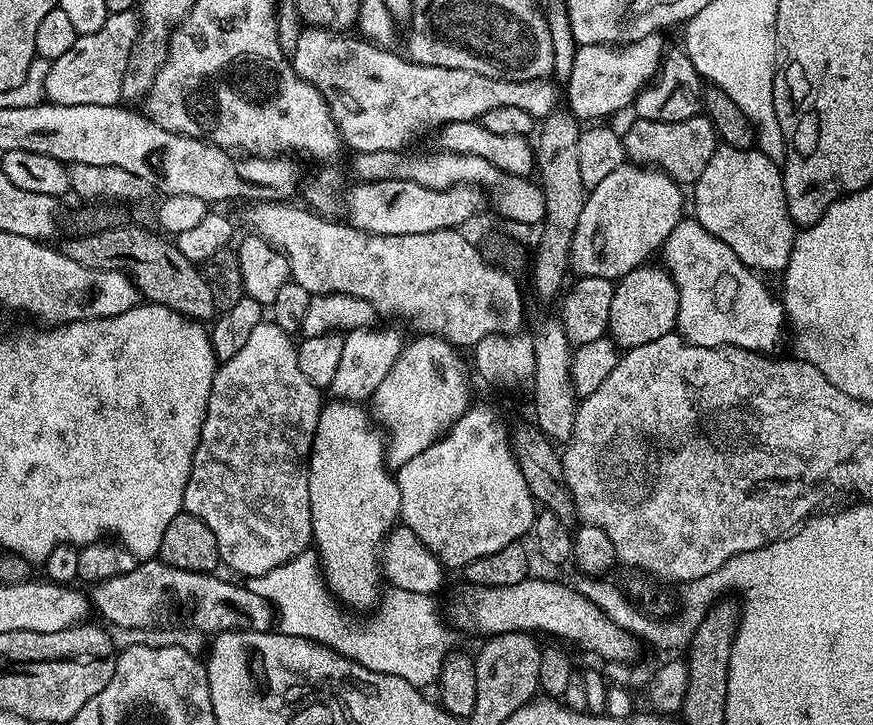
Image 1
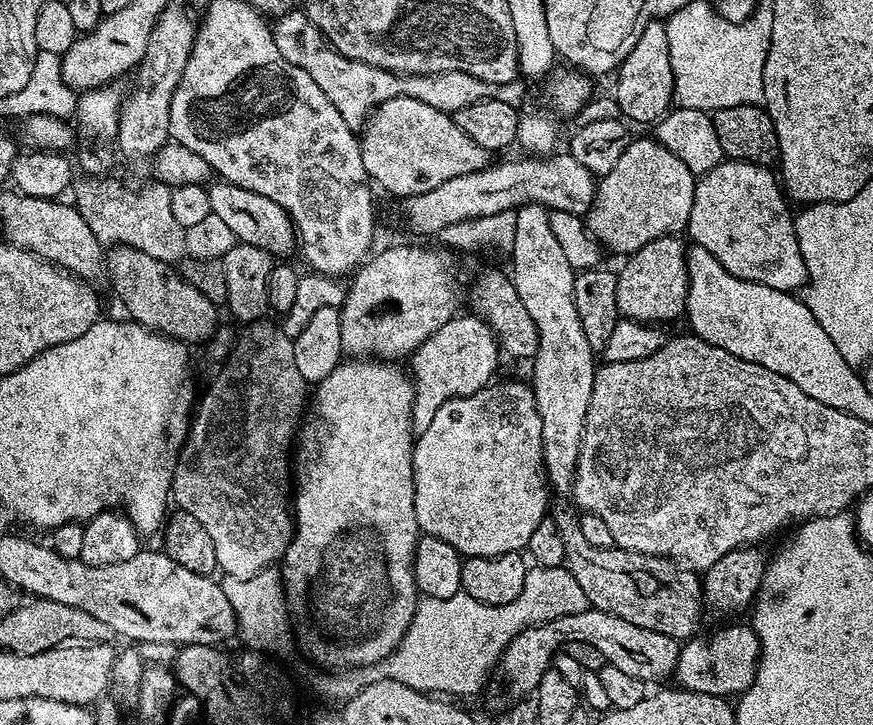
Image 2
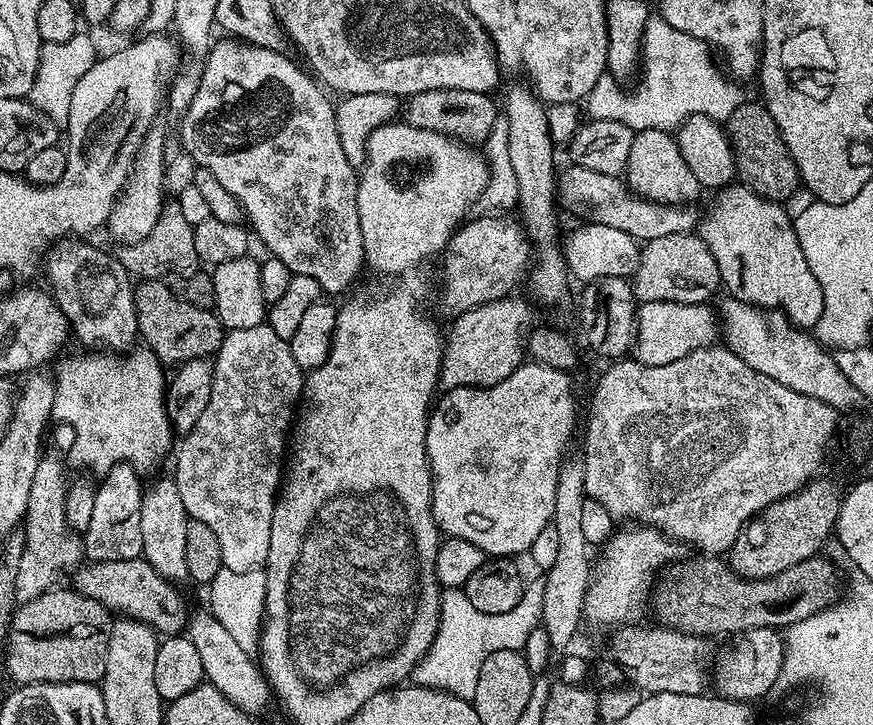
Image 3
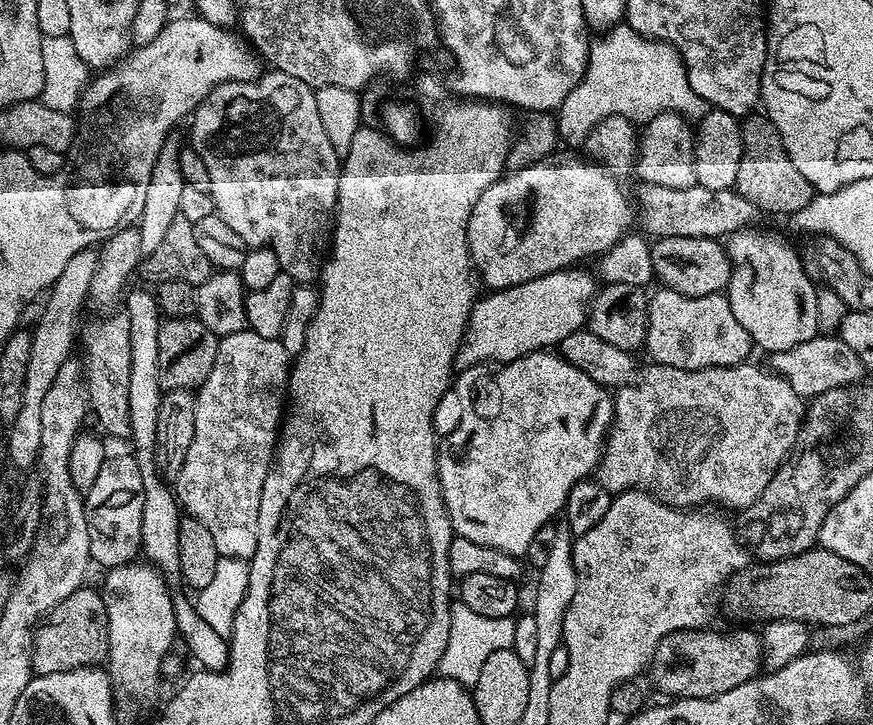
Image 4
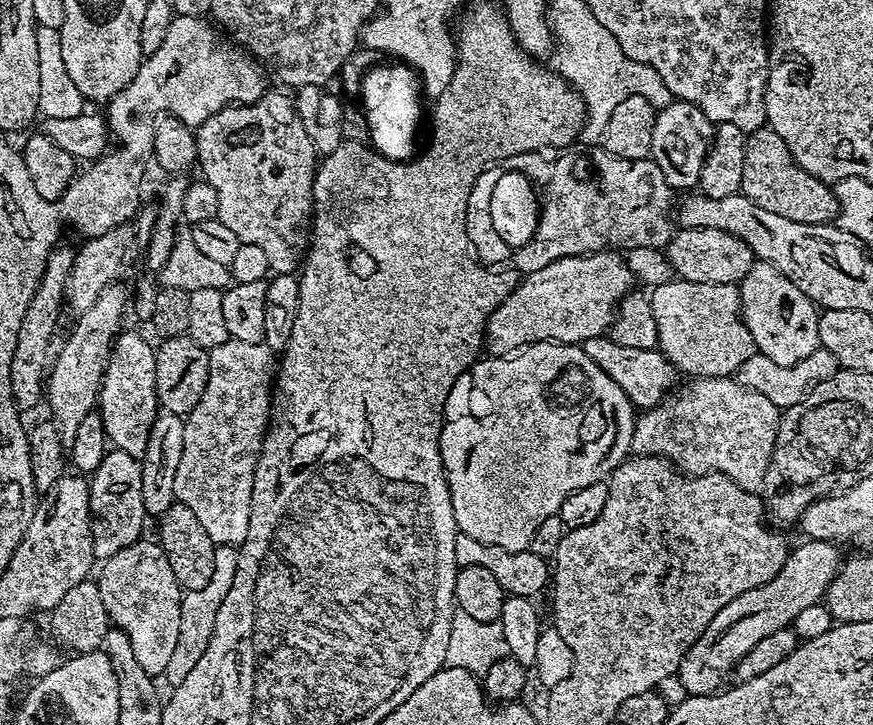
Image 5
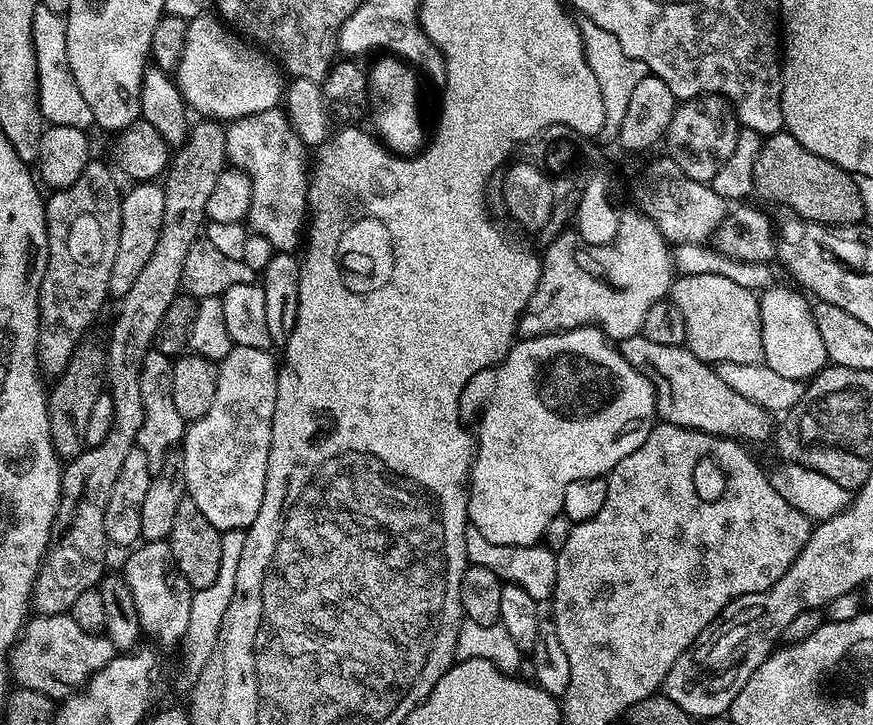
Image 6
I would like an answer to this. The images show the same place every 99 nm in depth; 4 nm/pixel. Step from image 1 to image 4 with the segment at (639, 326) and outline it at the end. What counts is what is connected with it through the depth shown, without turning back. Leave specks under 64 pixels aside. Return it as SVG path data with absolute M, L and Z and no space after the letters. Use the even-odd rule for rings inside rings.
M662 238L652 244L652 271L665 288L683 296L705 296L727 289L732 263L727 247L719 239Z

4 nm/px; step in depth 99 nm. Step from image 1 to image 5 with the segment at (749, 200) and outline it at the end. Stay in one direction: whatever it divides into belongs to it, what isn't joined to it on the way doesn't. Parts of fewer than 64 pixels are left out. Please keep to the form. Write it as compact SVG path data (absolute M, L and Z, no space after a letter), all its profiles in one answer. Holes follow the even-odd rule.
M756 260L738 287L741 315L754 338L759 355L778 362L778 366L794 366L802 362L802 358L810 358L810 354L814 354L814 350L820 347L820 335L818 334L820 312L817 305L813 304L810 298L806 298L806 294L802 294L802 290L798 290L798 286L794 286L794 282L782 270L765 260Z

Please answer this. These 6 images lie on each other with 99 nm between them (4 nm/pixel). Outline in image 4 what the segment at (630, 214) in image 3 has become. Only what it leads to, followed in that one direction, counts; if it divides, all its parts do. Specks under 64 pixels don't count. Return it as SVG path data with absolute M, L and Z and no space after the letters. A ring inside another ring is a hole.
M641 183L640 202L638 198L638 224L642 229L643 235L648 238L661 240L662 238L727 238L734 232L740 232L743 228L751 228L757 222L758 213L746 198L742 198L735 190L706 190L702 187L683 188L674 190L666 186L654 186L653 184Z

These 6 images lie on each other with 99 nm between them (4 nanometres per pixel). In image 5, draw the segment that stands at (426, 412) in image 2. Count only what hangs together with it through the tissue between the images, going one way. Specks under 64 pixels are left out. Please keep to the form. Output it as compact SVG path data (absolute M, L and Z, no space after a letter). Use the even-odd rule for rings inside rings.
M605 250L600 252L591 252L584 256L558 258L557 261L550 262L549 265L533 268L528 272L529 276L517 283L515 290L496 307L494 314L488 318L488 332L490 333L490 348L496 354L511 354L525 348L528 344L534 342L546 342L547 340L556 340L560 344L578 344L583 345L584 341L594 338L595 336L603 336L612 327L612 321L616 318L616 309L619 308L621 300L627 292L633 291L634 277L631 269L628 268L628 261L623 255L616 250Z

